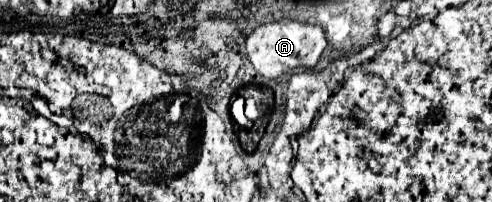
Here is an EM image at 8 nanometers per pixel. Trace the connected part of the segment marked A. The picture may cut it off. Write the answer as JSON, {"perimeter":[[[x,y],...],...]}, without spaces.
{"perimeter":[[[288,19],[260,25],[246,37],[248,59],[264,79],[278,79],[286,71],[312,69],[316,67],[324,49],[326,49],[326,37],[320,25],[308,25]]]}

